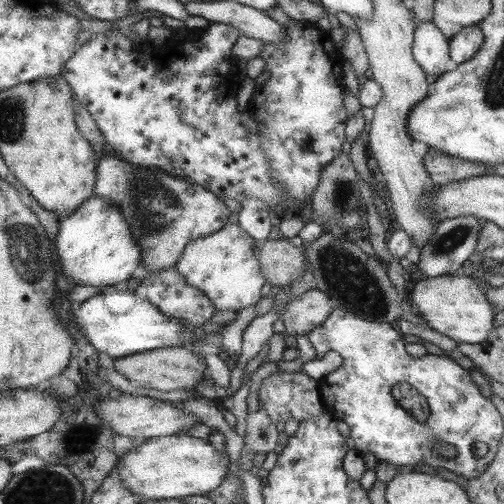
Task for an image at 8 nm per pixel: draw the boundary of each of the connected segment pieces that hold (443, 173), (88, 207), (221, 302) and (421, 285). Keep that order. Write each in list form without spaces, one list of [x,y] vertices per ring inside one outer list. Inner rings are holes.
[[[428,149],[423,157],[423,167],[431,181],[437,185],[459,182],[463,178],[483,176],[489,172],[489,165],[469,162],[451,155]]]
[[[97,196],[87,198],[59,223],[53,241],[61,258],[61,271],[74,286],[123,286],[141,258],[139,245],[135,245],[135,238],[131,237],[121,211]]]
[[[227,222],[223,228],[189,241],[175,267],[187,284],[210,298],[215,311],[246,309],[261,298],[261,286],[265,282],[251,246],[253,239],[239,225]]]
[[[443,275],[435,278],[417,280],[410,291],[411,300],[418,310],[417,314],[434,330],[445,334],[456,343],[481,344],[494,330],[493,314],[486,294],[479,290],[468,275]]]

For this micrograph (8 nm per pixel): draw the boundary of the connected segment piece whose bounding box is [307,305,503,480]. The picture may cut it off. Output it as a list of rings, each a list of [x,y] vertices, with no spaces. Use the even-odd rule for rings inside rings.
[[[335,305],[326,319],[307,334],[315,350],[315,359],[329,350],[336,351],[342,358],[341,366],[318,382],[322,389],[322,406],[349,427],[354,448],[361,454],[369,452],[376,462],[395,466],[398,471],[412,471],[414,466],[426,464],[467,480],[479,477],[486,472],[498,450],[503,430],[500,412],[488,398],[481,396],[469,373],[449,360],[449,356],[429,353],[415,358],[409,356],[405,350],[407,338],[403,335],[397,324],[371,322]],[[399,382],[408,382],[427,399],[430,414],[425,422],[419,422],[407,406],[398,406],[395,386],[399,386]],[[433,440],[451,444],[458,456],[440,458],[435,446],[431,446]],[[474,442],[487,444],[485,456],[474,458],[471,453]]]

